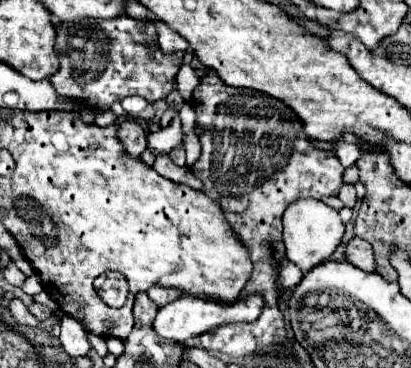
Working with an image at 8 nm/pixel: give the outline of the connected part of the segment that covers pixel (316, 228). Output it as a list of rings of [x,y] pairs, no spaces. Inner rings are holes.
[[[300,199],[300,201],[294,201],[284,213],[286,255],[302,273],[328,261],[330,255],[340,245],[342,235],[344,235],[344,223],[340,221],[340,215],[322,201]]]

